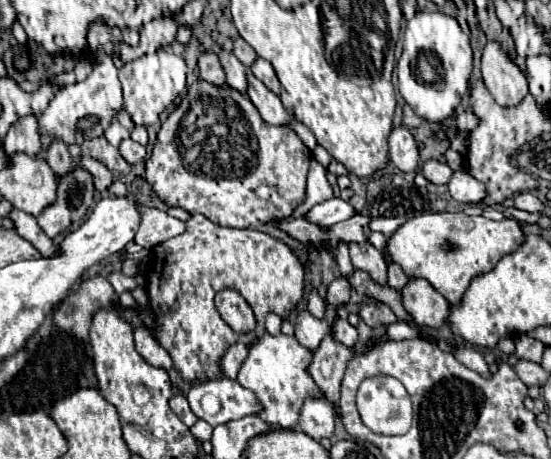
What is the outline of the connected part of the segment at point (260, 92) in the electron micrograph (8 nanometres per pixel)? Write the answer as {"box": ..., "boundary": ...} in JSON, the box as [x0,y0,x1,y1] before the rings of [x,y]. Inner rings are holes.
{"box":[248,71,292,125],"boundary":[[[248,71],[248,97],[256,105],[256,109],[260,111],[260,117],[266,123],[270,123],[270,125],[286,125],[292,119],[290,111],[286,111],[280,97],[274,95],[270,89],[266,89],[266,85],[262,81],[258,81],[252,75],[252,71]]]}

